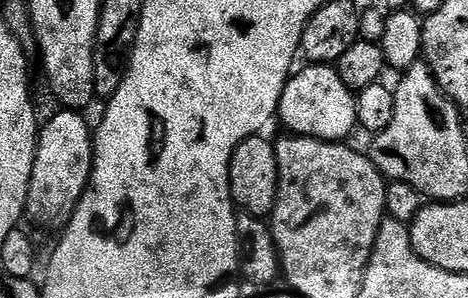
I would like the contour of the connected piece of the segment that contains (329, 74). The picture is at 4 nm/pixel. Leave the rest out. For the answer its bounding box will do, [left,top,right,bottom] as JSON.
[277,65,358,143]

